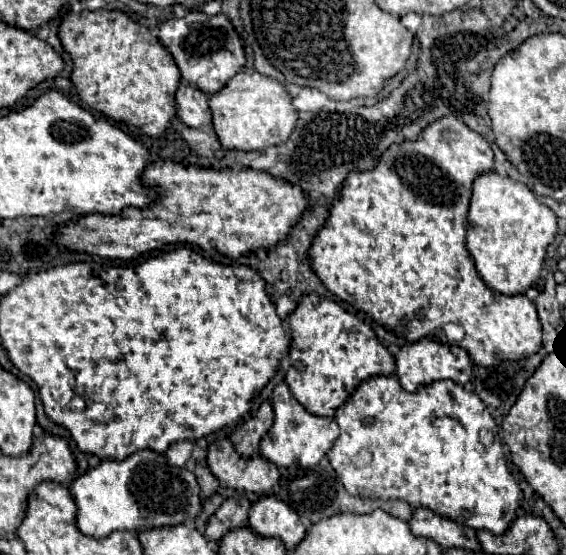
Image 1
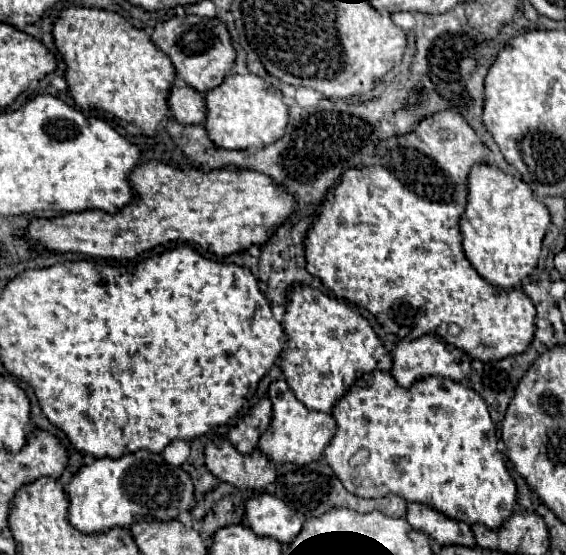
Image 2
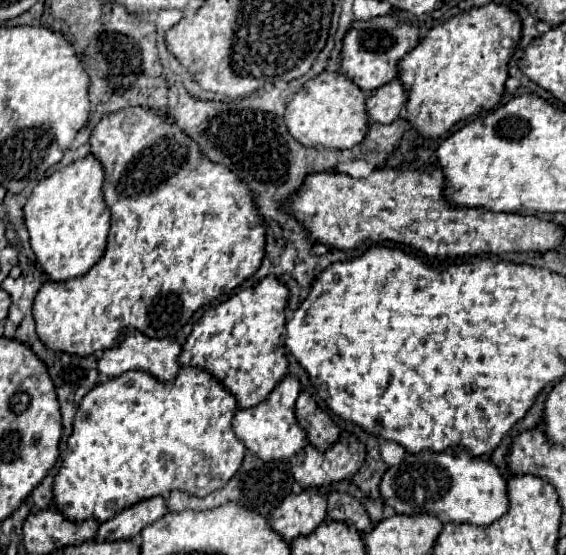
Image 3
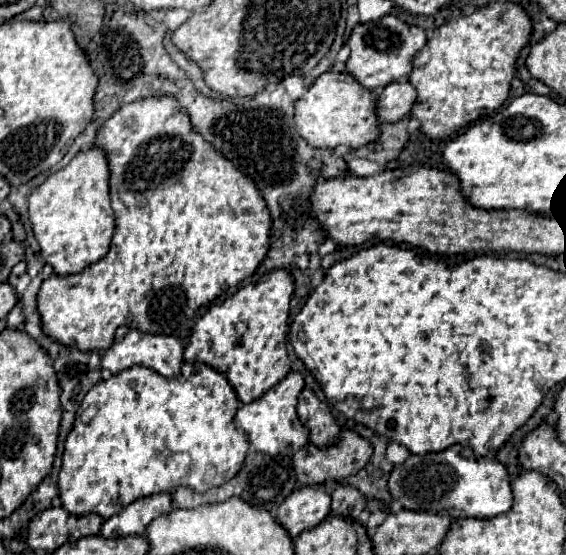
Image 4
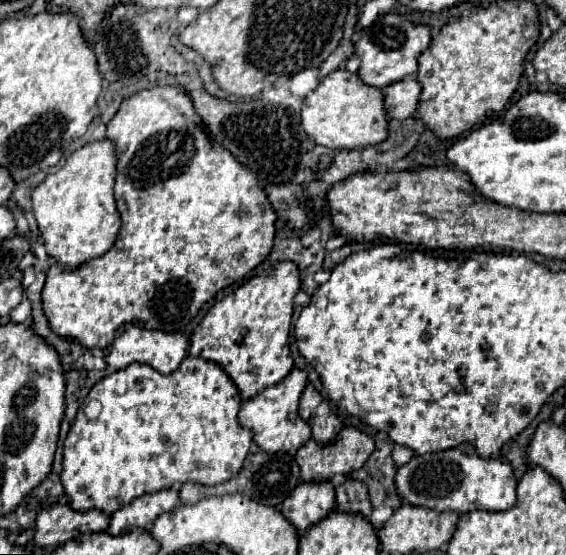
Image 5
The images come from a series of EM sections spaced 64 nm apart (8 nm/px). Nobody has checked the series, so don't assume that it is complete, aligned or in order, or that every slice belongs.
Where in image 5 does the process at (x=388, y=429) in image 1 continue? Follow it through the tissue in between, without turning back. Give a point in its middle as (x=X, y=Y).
(x=138, y=432)

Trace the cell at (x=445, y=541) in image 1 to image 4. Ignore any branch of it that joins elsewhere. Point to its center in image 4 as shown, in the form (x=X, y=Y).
(x=134, y=521)

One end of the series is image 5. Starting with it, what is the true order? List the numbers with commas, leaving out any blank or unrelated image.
5, 4, 3, 2, 1

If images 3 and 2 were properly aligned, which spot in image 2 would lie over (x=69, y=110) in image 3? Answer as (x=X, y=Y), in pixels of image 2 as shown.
(x=496, y=110)

